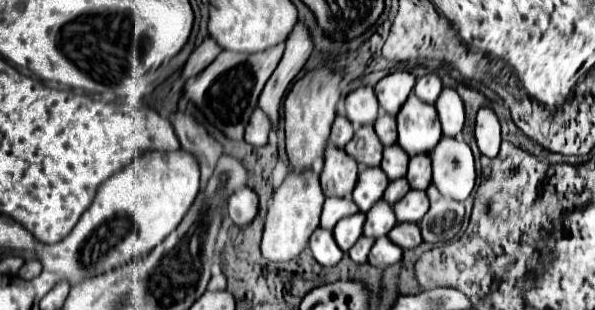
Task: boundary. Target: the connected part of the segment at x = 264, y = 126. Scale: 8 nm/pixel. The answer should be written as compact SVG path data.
M254 109L250 123L246 127L246 141L254 147L264 147L268 143L270 135L270 121L266 119L262 109Z

